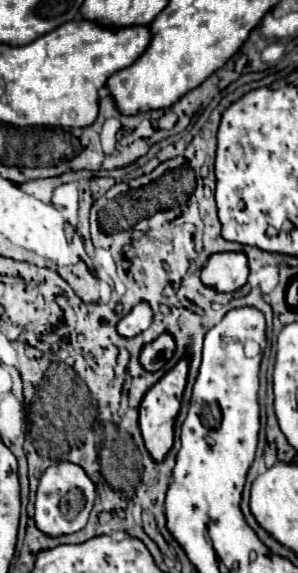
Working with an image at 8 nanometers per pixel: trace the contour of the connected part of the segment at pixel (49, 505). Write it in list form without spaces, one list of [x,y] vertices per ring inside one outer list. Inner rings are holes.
[[[58,462],[50,466],[38,484],[36,492],[36,526],[46,532],[48,536],[62,536],[78,532],[86,526],[88,514],[94,506],[94,482],[88,478],[88,474],[72,462]]]

